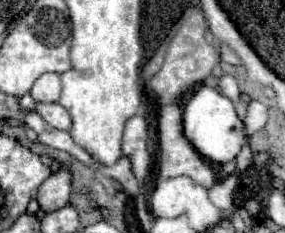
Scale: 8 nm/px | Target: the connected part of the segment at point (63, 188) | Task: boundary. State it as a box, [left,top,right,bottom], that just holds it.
[38,166,72,212]

